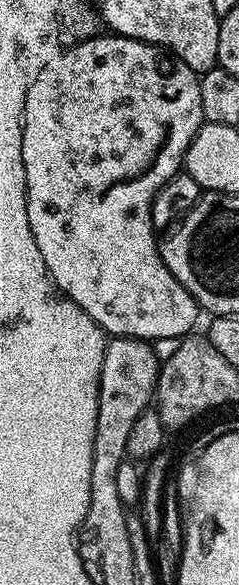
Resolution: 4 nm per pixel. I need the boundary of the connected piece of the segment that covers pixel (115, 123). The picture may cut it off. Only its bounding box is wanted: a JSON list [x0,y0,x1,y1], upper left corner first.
[25,34,205,342]

